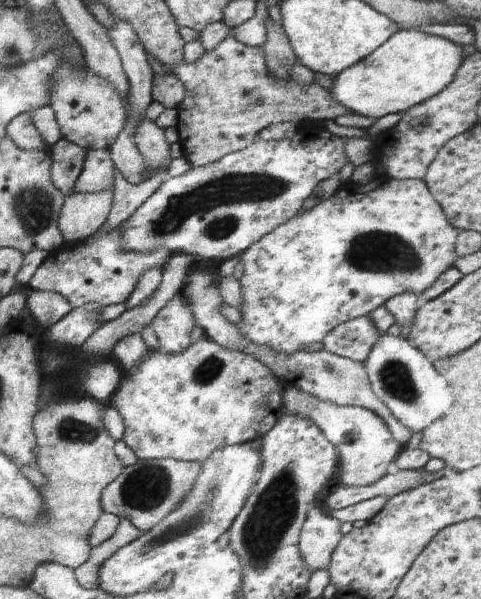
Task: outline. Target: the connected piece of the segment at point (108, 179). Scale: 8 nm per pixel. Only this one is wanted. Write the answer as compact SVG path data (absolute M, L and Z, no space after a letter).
M89 149L83 171L79 174L74 191L81 194L98 194L114 187L116 167L111 161L109 149Z

